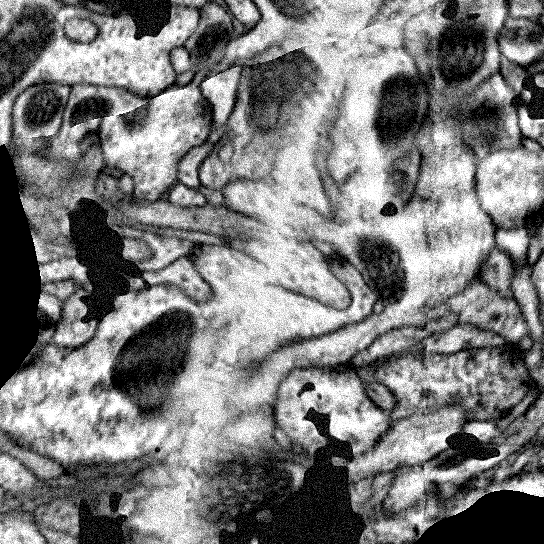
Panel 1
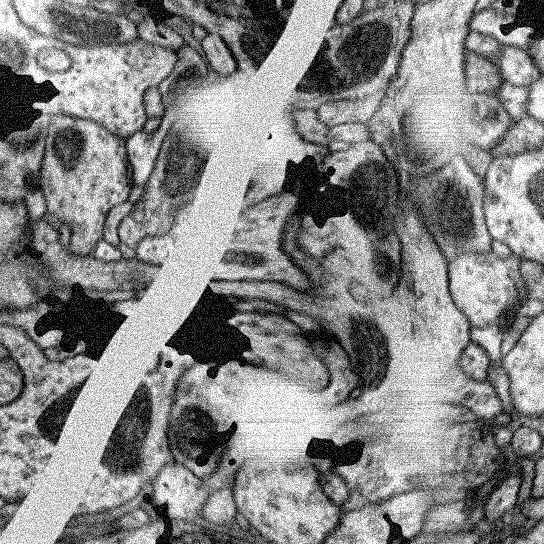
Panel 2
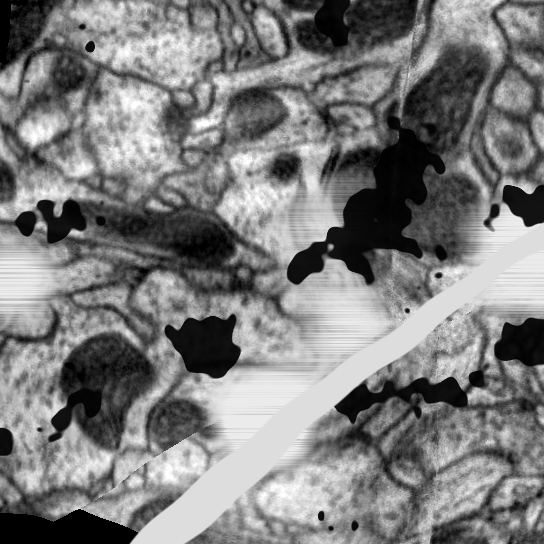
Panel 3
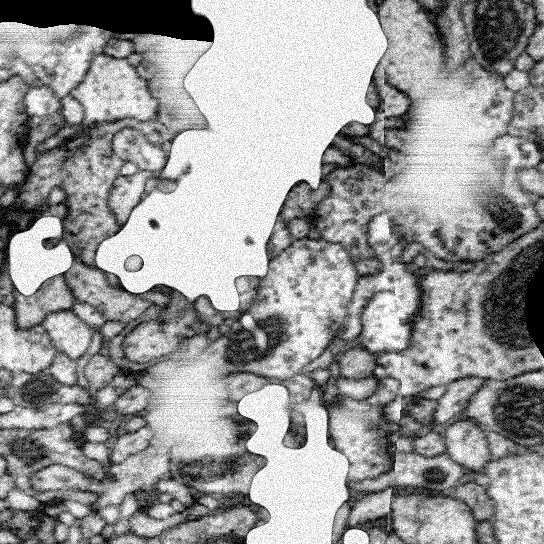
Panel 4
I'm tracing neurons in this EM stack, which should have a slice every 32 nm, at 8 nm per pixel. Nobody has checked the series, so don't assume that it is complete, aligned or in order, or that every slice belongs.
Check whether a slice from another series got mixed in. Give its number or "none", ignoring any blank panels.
4

